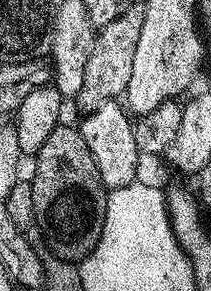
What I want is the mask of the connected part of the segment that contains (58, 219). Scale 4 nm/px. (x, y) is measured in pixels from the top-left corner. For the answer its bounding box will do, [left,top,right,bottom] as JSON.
[30,122,104,262]

